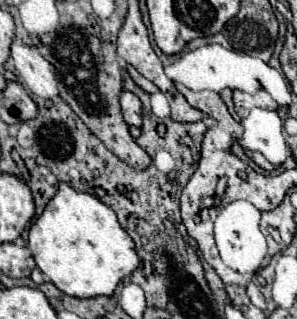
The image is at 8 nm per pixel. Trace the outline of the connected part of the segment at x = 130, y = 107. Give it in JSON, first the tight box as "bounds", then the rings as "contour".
{"bounds":[120,91,142,127],"contour":[[[122,91],[122,95],[120,95],[120,107],[122,107],[124,121],[128,125],[134,125],[134,127],[142,125],[142,107],[140,107],[140,99],[134,93]]]}

